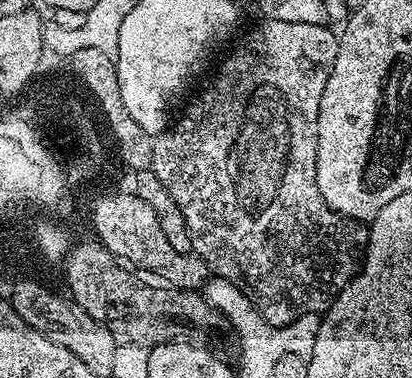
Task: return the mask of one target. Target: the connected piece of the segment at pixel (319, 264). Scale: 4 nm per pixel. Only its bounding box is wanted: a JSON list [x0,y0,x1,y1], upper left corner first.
[153,19,370,327]

